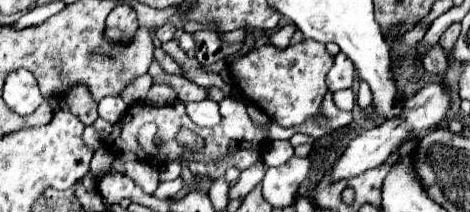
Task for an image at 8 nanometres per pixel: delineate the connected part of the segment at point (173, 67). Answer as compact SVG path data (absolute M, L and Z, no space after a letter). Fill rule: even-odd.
M161 47L155 49L155 59L161 63L161 67L163 67L167 73L175 73L175 75L181 75L181 77L183 77L183 67L181 67L169 53L163 53Z

